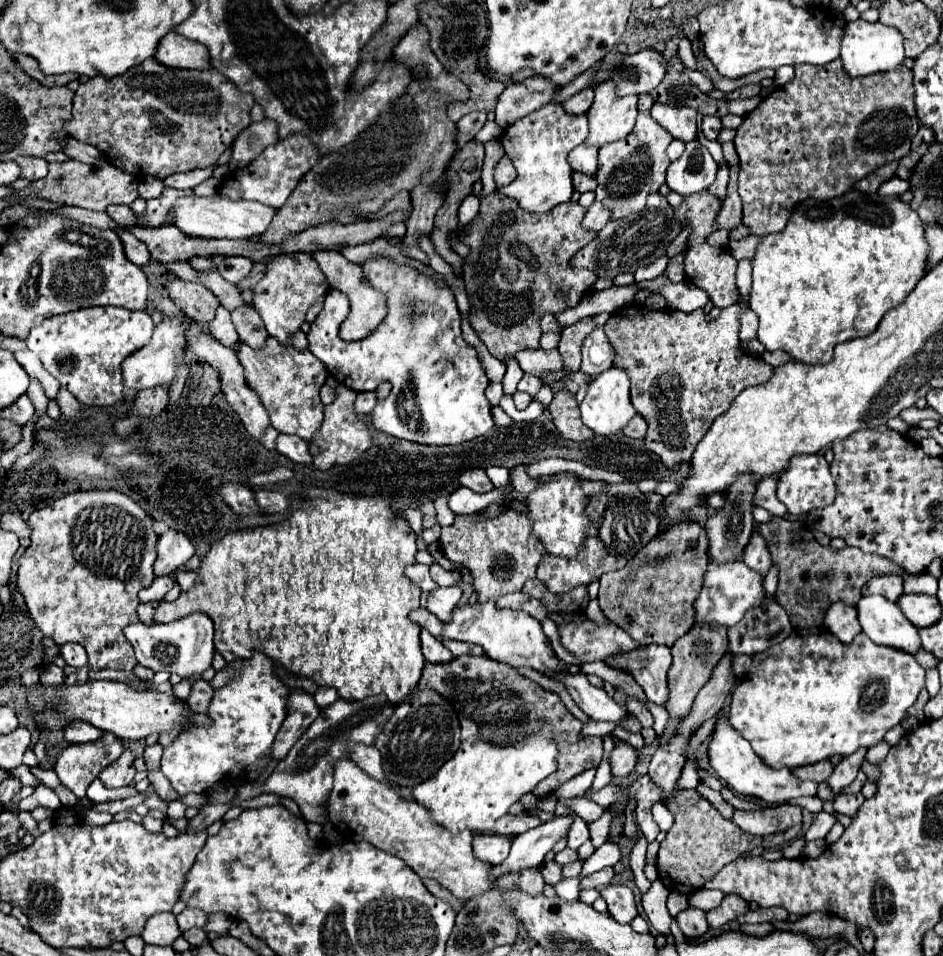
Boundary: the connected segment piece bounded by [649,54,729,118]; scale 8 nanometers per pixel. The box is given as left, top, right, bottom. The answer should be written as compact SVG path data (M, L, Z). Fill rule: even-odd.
M675 54L671 58L671 68L663 82L649 92L649 96L659 102L659 104L669 104L669 106L689 106L697 110L699 114L709 114L723 118L729 114L729 102L725 98L713 100L709 94L703 94L695 84L691 84L685 78L679 78L683 74L685 66L681 58Z

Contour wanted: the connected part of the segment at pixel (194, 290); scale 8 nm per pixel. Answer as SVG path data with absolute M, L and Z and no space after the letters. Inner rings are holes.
M169 280L167 282L169 298L185 310L185 314L197 322L211 322L215 318L215 310L219 306L219 300L211 290L207 290L203 284L185 282L185 280Z

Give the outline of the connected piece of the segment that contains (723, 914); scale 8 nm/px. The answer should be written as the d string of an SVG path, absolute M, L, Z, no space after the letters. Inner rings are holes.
M727 894L717 908L713 908L713 910L707 912L709 928L717 930L717 928L729 924L731 920L743 916L747 910L749 910L749 906L747 906L747 902L743 898L739 898L737 894Z

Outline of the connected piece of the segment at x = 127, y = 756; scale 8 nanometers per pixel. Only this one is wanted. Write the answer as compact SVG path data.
M125 750L119 760L115 760L111 766L107 766L99 778L107 788L121 788L121 786L129 786L133 782L135 776L135 766L133 764L133 754L129 750Z

